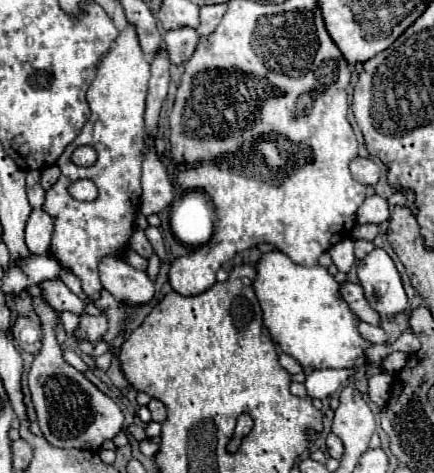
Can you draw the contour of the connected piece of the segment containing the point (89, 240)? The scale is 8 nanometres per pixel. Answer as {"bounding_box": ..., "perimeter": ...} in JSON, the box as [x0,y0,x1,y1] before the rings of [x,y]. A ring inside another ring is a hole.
{"bounding_box":[43,24,149,298],"perimeter":[[[127,24],[127,28],[119,34],[113,44],[113,50],[101,60],[97,68],[97,76],[87,90],[87,102],[91,108],[91,118],[83,126],[81,134],[71,142],[65,152],[59,156],[57,166],[61,168],[61,178],[55,186],[47,190],[47,198],[43,210],[47,210],[55,220],[55,232],[51,240],[49,254],[65,268],[69,268],[75,276],[81,278],[83,290],[97,298],[101,290],[97,264],[99,258],[107,254],[117,254],[129,240],[133,230],[133,214],[139,206],[141,196],[141,162],[143,162],[143,112],[145,112],[145,96],[149,82],[149,62],[145,60],[139,38],[135,34],[135,26]],[[89,144],[97,150],[99,160],[89,166],[75,166],[69,158],[77,146]],[[89,178],[99,188],[99,198],[93,202],[79,202],[69,196],[67,186],[75,180]]]}

